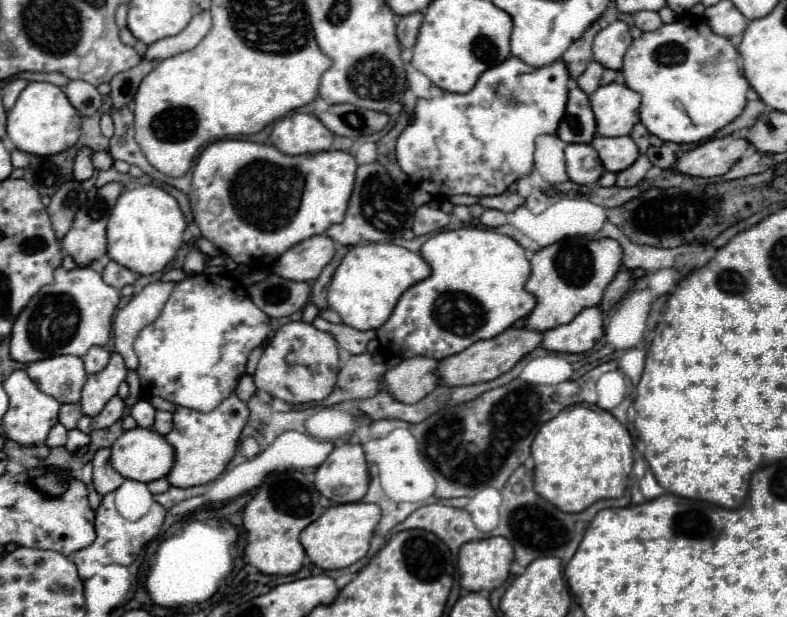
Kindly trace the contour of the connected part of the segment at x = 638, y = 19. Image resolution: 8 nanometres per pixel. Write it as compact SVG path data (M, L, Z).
M642 10L642 12L636 12L636 14L634 14L634 26L640 28L642 32L650 32L650 30L660 28L660 26L662 26L662 20L660 20L658 12Z

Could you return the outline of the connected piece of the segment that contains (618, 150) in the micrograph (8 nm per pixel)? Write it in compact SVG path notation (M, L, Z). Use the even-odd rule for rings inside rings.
M596 136L592 140L594 150L598 152L602 166L608 172L622 172L628 166L634 164L634 160L638 158L638 146L634 144L634 140L630 136L616 136L616 138L602 138Z

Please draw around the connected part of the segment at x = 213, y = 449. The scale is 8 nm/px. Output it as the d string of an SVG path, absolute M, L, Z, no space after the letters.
M236 394L226 398L218 408L214 408L208 414L178 406L172 414L174 426L166 434L166 440L174 446L176 452L174 468L168 474L168 482L172 486L188 488L216 480L232 460L246 420L248 420L248 406Z

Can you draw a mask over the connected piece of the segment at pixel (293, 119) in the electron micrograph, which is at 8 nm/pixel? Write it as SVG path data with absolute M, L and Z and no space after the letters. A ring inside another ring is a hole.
M296 112L274 124L270 140L280 152L294 156L330 150L334 134L314 114Z

